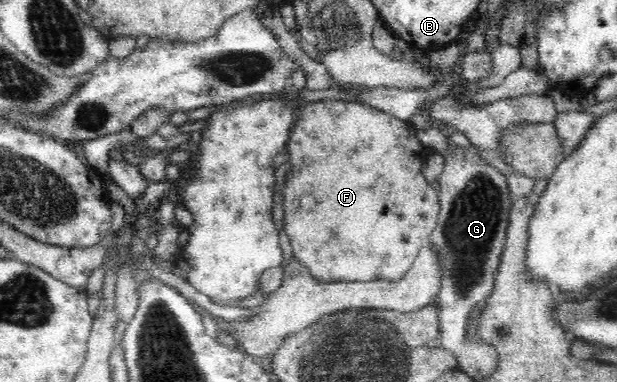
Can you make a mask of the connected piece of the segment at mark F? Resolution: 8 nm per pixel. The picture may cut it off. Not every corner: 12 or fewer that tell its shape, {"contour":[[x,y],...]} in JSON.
{"contour":[[303,104],[284,231],[311,274],[396,280],[439,197],[407,121]]}

